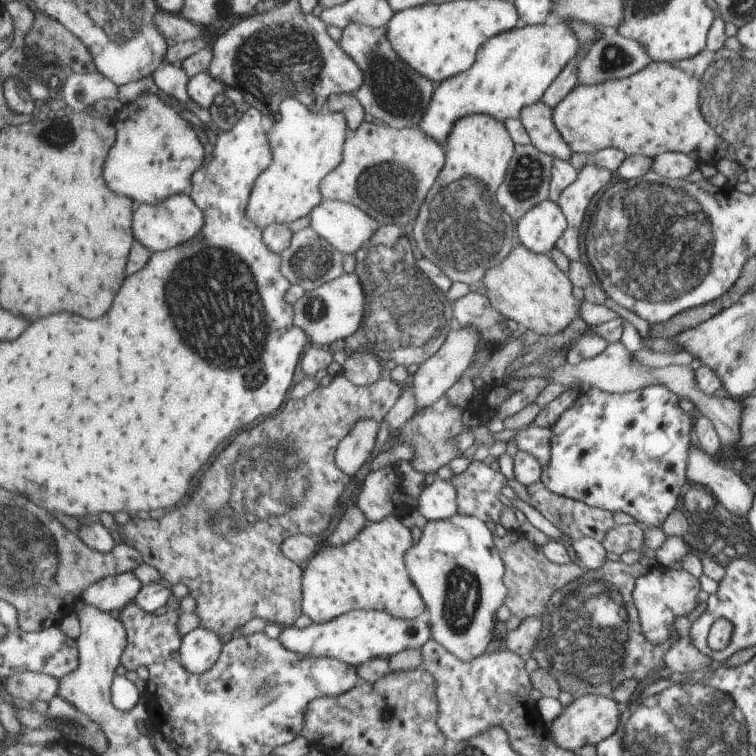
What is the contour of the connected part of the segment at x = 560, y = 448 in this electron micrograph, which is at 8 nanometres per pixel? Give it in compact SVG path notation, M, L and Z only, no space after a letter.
M654 384L654 386L646 386L646 388L624 394L608 393L592 387L585 391L582 396L578 396L576 402L550 428L552 428L550 464L544 470L541 470L541 481L554 494L576 499L578 502L585 502L590 506L602 508L613 514L624 512L624 514L632 516L636 520L636 524L640 524L643 528L646 528L646 526L662 526L664 520L667 520L666 516L670 516L670 512L676 508L678 498L682 494L682 486L686 482L686 464L690 464L688 450L691 450L690 432L693 432L693 430L692 420L680 408L679 396L668 390L666 386Z

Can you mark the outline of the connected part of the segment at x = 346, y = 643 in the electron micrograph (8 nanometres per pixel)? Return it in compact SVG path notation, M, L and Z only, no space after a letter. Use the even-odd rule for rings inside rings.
M352 610L324 624L312 623L304 628L284 626L278 639L288 650L298 654L314 658L336 658L354 667L364 665L372 658L390 658L410 648L422 649L428 640L432 640L426 616L396 618L386 610Z

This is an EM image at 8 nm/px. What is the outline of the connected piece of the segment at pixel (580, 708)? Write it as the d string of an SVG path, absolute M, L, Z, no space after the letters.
M587 694L574 699L572 704L566 706L562 714L548 726L548 736L556 742L556 746L562 746L564 750L577 752L586 744L598 745L600 740L610 738L620 718L622 710L620 705L610 697L604 695Z

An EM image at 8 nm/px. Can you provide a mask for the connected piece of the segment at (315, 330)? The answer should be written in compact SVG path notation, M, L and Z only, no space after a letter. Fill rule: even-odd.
M356 273L343 274L318 289L304 291L304 296L295 303L295 323L304 330L314 345L328 348L328 344L338 338L344 340L358 332L358 326L364 316L364 294Z

